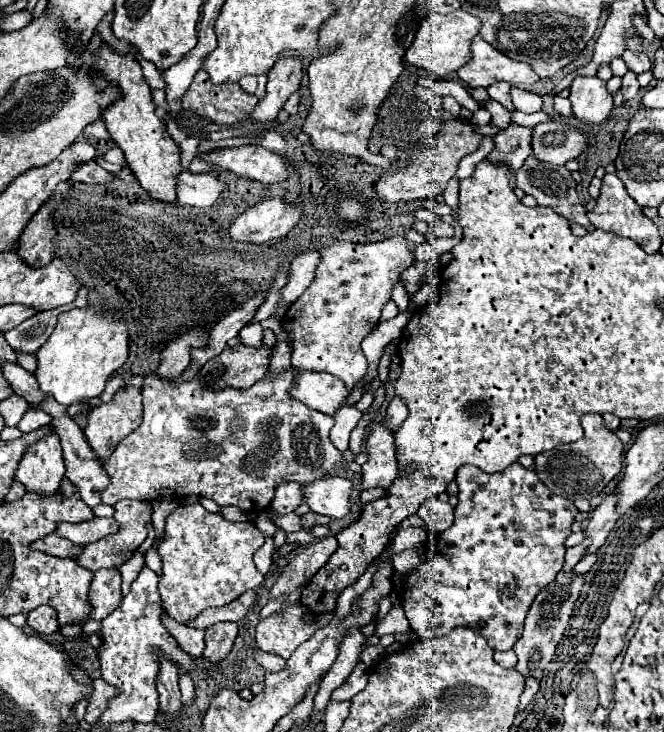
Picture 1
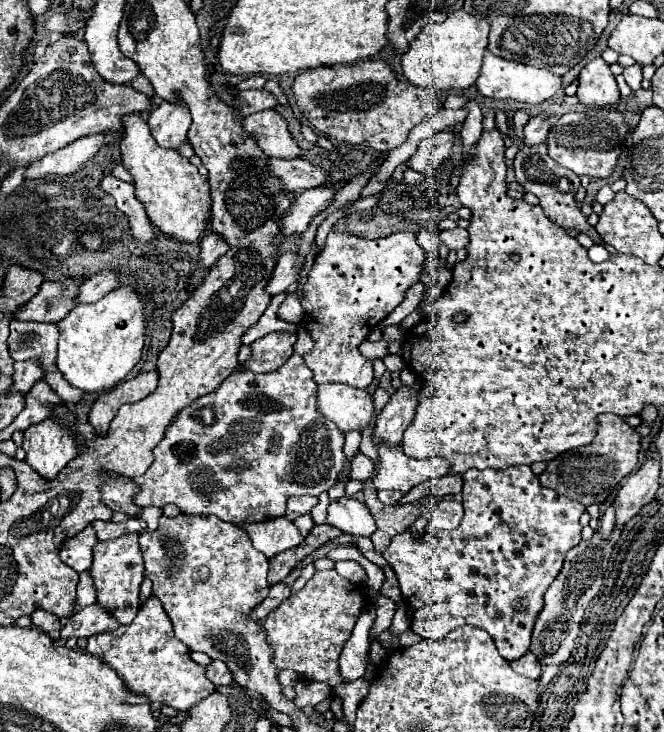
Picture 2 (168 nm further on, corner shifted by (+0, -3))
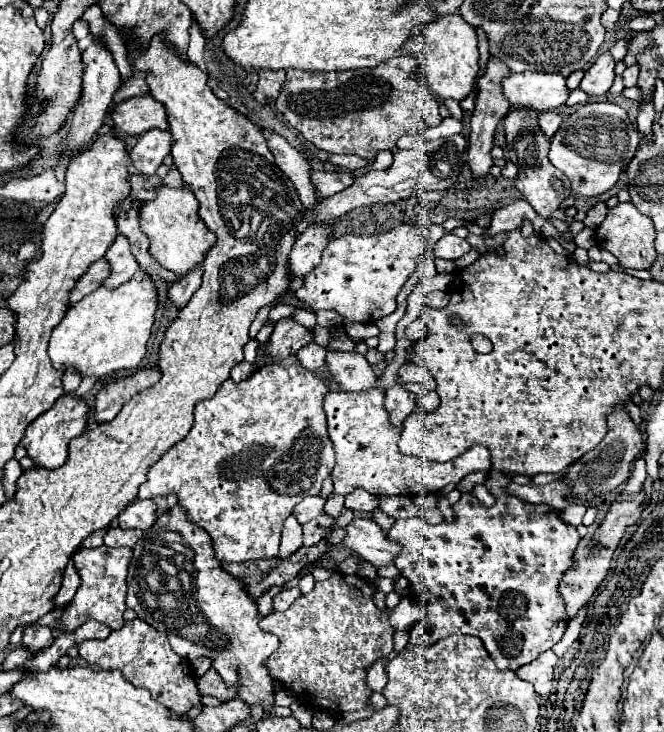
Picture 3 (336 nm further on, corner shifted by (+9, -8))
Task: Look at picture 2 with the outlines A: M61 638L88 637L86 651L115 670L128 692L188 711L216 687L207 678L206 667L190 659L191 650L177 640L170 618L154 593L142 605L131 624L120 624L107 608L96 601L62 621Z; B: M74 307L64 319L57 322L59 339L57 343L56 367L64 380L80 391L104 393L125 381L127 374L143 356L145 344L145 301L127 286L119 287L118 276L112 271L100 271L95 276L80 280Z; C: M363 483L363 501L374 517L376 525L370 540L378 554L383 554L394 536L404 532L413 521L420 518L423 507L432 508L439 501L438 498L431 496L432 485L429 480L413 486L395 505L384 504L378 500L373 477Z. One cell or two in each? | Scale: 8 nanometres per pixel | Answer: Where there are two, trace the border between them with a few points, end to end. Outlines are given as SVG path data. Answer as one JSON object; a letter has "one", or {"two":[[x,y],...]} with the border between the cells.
{"A":{"two":[[120,625],[109,631],[101,631],[88,637]]},"B":{"two":[[118,287],[111,289],[94,302],[74,307]]},"C":{"two":[[430,496],[402,505],[395,504]]}}

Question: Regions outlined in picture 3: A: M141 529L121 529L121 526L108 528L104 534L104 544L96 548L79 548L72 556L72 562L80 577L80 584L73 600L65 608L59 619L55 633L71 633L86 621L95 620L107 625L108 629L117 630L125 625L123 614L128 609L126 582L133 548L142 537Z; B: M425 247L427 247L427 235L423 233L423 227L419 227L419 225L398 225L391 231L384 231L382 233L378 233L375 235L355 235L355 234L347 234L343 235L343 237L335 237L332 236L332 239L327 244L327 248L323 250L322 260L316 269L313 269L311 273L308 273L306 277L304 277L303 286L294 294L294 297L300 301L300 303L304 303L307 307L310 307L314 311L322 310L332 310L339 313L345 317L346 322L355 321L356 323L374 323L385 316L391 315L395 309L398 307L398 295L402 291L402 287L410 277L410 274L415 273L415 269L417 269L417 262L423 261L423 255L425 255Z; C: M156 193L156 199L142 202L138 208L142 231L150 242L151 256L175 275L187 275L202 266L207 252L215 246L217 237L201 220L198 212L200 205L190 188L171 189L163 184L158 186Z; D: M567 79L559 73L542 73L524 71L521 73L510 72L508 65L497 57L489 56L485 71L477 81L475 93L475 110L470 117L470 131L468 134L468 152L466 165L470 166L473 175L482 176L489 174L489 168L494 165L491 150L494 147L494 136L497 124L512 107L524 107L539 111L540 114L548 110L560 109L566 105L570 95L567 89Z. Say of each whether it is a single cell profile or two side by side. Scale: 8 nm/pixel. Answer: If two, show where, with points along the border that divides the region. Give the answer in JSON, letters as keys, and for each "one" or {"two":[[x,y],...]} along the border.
{"A":{"two":[[103,544],[113,547],[128,546],[132,548]]},"B":"one","C":"one","D":{"two":[[510,73],[502,80],[500,87],[507,101],[513,106]]}}

